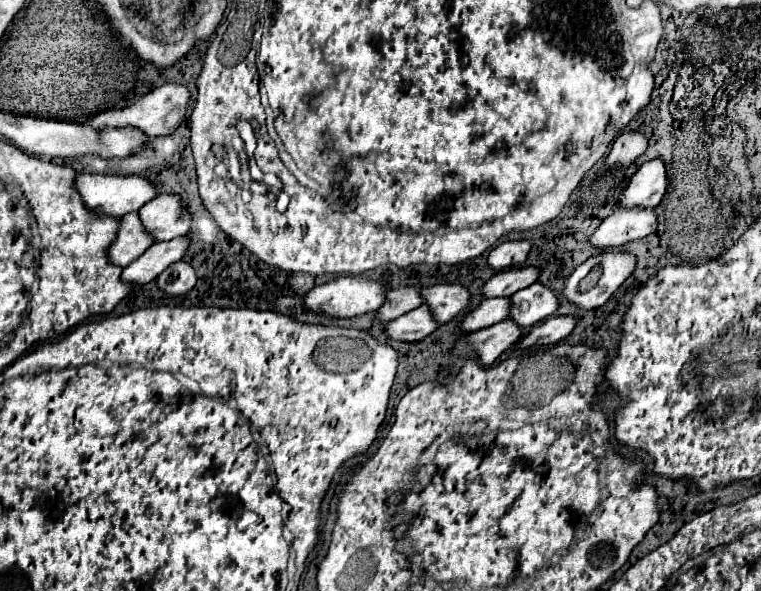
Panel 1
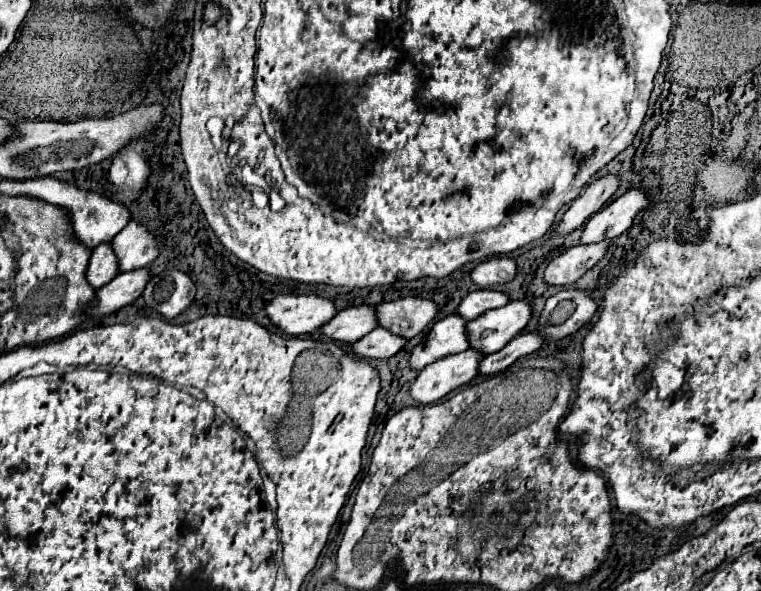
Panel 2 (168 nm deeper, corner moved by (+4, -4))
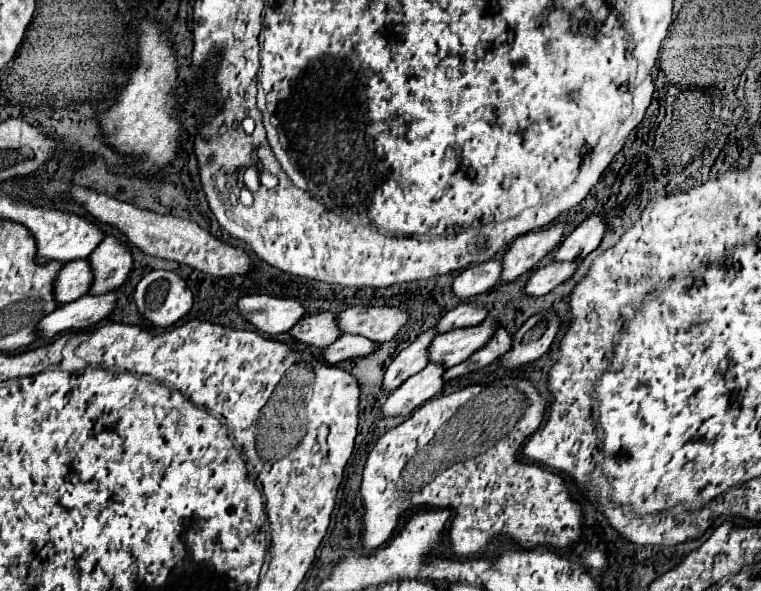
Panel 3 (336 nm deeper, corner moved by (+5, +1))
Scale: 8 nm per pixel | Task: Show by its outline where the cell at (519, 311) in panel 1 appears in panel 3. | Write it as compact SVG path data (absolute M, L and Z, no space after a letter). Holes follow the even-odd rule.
M485 318L479 326L439 334L429 344L429 362L441 364L443 368L451 368L469 358L481 346L485 346L485 342L493 336L493 332L495 322L491 318Z

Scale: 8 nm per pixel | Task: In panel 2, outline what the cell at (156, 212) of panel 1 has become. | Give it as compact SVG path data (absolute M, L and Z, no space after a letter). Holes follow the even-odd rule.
M130 221L114 239L114 253L120 263L120 271L132 271L152 263L160 253L160 243L154 233L150 233L144 225Z

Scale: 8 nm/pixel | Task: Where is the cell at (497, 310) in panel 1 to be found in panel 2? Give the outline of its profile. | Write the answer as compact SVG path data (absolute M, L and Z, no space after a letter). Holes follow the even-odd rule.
M458 313L444 317L442 321L436 321L426 337L426 343L422 341L420 345L414 347L410 355L410 367L412 369L424 369L428 363L460 353L468 349L468 335L466 335L466 323L460 319Z

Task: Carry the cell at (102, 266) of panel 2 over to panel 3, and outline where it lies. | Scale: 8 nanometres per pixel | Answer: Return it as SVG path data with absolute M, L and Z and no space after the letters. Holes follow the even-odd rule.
M73 260L67 266L63 266L53 284L57 306L75 302L77 298L85 296L91 288L91 282L93 282L93 274L89 270L87 260Z

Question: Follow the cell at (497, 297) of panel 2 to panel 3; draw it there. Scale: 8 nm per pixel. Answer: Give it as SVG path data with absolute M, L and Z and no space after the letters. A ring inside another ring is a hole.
M459 304L453 310L449 310L435 326L437 334L445 334L449 330L455 328L469 328L469 326L477 326L485 320L487 310L485 306L475 306L475 304Z

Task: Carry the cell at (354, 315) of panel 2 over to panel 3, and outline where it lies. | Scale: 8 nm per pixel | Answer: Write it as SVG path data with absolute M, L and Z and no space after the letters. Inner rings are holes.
M321 312L321 314L305 316L301 318L301 322L297 322L297 326L289 330L289 336L305 346L315 346L315 348L329 346L333 338L339 336L337 314Z

